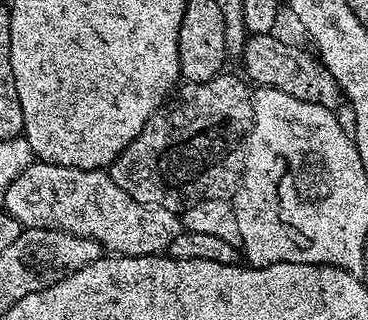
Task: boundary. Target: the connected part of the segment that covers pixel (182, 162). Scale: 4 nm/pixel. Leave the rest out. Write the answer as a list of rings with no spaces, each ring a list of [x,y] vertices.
[[[221,72],[205,82],[189,82],[181,85],[152,113],[150,120],[138,132],[138,136],[107,167],[108,175],[138,204],[166,208],[180,214],[202,200],[231,199],[244,175],[244,156],[248,131],[252,129],[254,94],[243,77],[235,78],[229,72]]]

